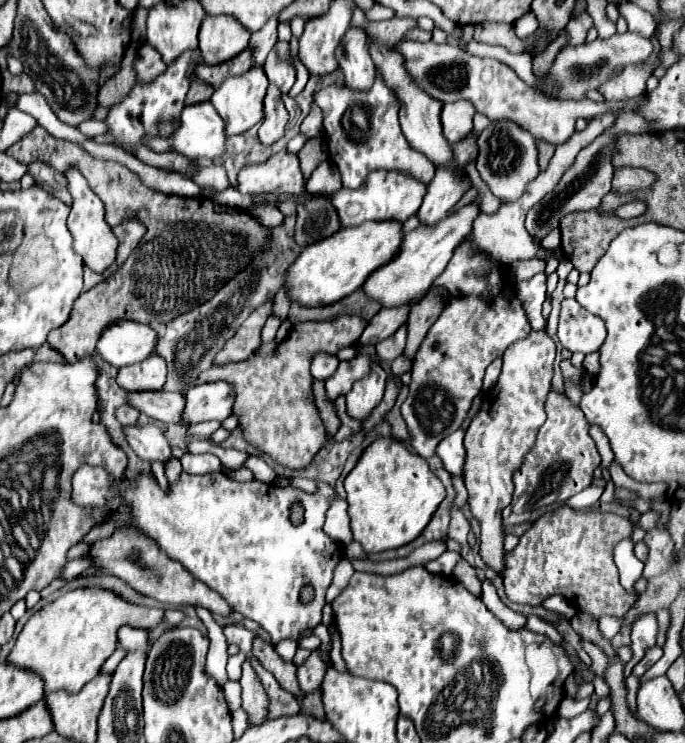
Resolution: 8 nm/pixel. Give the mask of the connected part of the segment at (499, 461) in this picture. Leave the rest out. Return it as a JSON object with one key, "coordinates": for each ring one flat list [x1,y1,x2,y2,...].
{"coordinates":[[530,331,526,339,510,345,502,357,504,365,498,383,484,393,482,409,466,429,466,461,462,477,468,489,472,517,480,523,480,557,484,565,496,573,504,571,502,509,512,501,512,475,522,465,522,457,530,451,538,429,546,421,544,401,552,387,554,355,556,345,546,331]]}

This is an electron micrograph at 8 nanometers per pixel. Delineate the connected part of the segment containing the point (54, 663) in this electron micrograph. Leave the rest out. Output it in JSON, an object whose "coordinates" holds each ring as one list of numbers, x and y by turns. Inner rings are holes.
{"coordinates":[[102,587,74,589,30,617,18,635,12,653,8,655,8,663,32,669,42,675,46,693,58,689,78,693,100,673,104,661,114,653,120,627,156,627,162,621,162,615,164,609,134,605]]}

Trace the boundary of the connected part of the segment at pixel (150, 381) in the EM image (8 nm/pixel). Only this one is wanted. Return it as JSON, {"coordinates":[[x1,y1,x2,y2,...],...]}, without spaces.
{"coordinates":[[152,353,146,361,138,365,122,367,116,377,116,383,128,393,160,391,164,381,166,381,166,363,162,363,162,359,156,353]]}

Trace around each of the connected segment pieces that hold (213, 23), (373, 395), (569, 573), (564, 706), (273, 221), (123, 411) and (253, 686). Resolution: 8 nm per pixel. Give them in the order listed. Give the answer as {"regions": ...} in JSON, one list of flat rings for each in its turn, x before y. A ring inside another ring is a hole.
{"regions":[[[204,17,198,41,202,63,218,65,242,53,248,47,250,33,238,21,230,21,230,17]],[[372,361,370,373,366,377,362,377,360,381,356,381,352,385,350,393,346,395,346,405,348,405,350,417,364,421,370,415,370,411,380,403,380,399,384,395,386,379,388,379,388,373,382,369,382,365]],[[562,507,542,515,522,533,518,547,506,553,506,597,518,605,534,607,550,595,562,595,572,607,594,619,604,615,624,619,638,595,620,585,618,569,612,563,612,549,620,537,630,537,630,521,612,513]],[[564,697,558,705,558,715,560,717,574,717,584,713,588,707,588,699,574,699,574,697]],[[254,205,248,207,246,211,264,227,276,227,284,221,284,215,274,205]],[[124,405,124,407,118,407,116,409,116,419,122,423,122,425,134,425,138,421,138,415,140,411,132,409,130,405]],[[246,661,242,665,242,709,246,711,248,719,250,719,250,727,254,725,262,725,266,721,266,713,268,713,268,695,262,687,262,683,258,681,258,675,254,673,250,661]]]}

